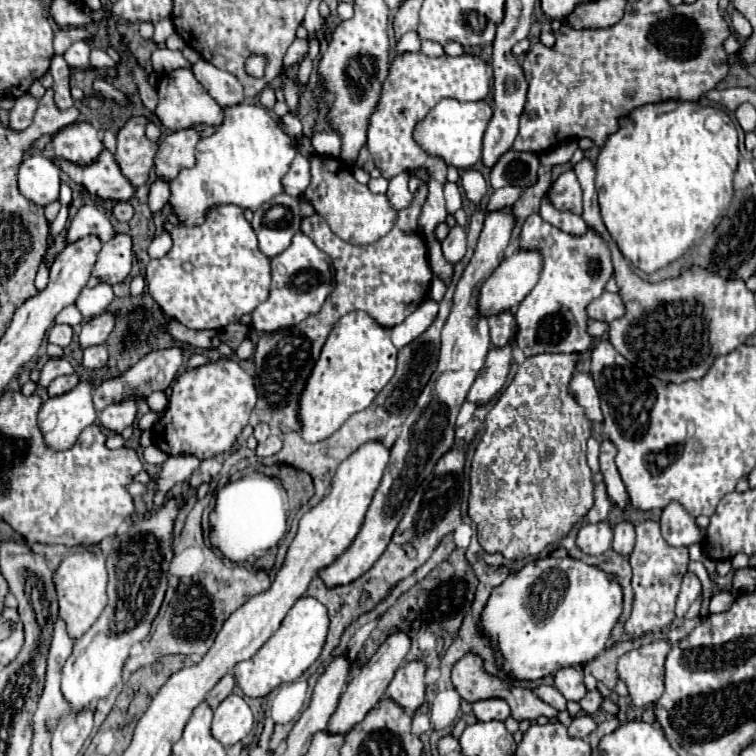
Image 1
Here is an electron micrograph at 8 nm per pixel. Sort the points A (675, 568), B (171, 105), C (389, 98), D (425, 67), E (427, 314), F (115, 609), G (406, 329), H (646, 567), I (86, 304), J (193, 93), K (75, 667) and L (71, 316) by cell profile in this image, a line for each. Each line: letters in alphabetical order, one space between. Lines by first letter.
A H
B J
C D
E G
F K
I
L

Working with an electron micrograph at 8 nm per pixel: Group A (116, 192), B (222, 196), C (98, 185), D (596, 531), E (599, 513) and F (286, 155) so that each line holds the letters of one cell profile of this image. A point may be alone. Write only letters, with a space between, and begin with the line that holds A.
A C
B F
D
E

